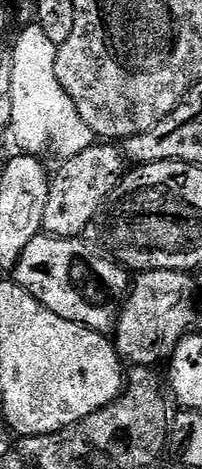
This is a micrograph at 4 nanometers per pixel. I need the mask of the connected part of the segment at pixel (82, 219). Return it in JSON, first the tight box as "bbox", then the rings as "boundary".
{"bbox":[42,145,126,239],"boundary":[[[93,145],[84,151],[69,154],[64,163],[51,176],[46,197],[46,213],[42,228],[45,236],[53,239],[80,237],[88,230],[92,218],[100,206],[110,197],[110,193],[120,184],[126,171],[126,160],[112,145]]]}

